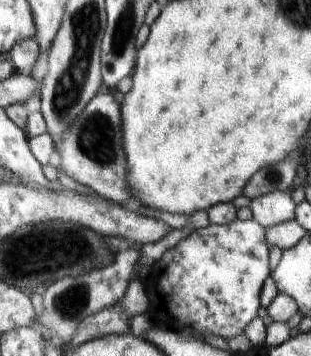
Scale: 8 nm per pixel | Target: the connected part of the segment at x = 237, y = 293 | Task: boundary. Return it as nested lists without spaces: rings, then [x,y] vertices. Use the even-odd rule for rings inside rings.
[[[253,218],[226,224],[212,224],[197,228],[193,233],[167,249],[161,258],[150,263],[150,269],[144,277],[145,292],[149,299],[149,308],[145,312],[157,323],[165,319],[165,327],[175,331],[186,331],[195,339],[204,340],[208,336],[223,337],[229,340],[244,333],[244,327],[259,313],[260,293],[265,280],[271,274],[269,247],[266,242],[265,228]]]

